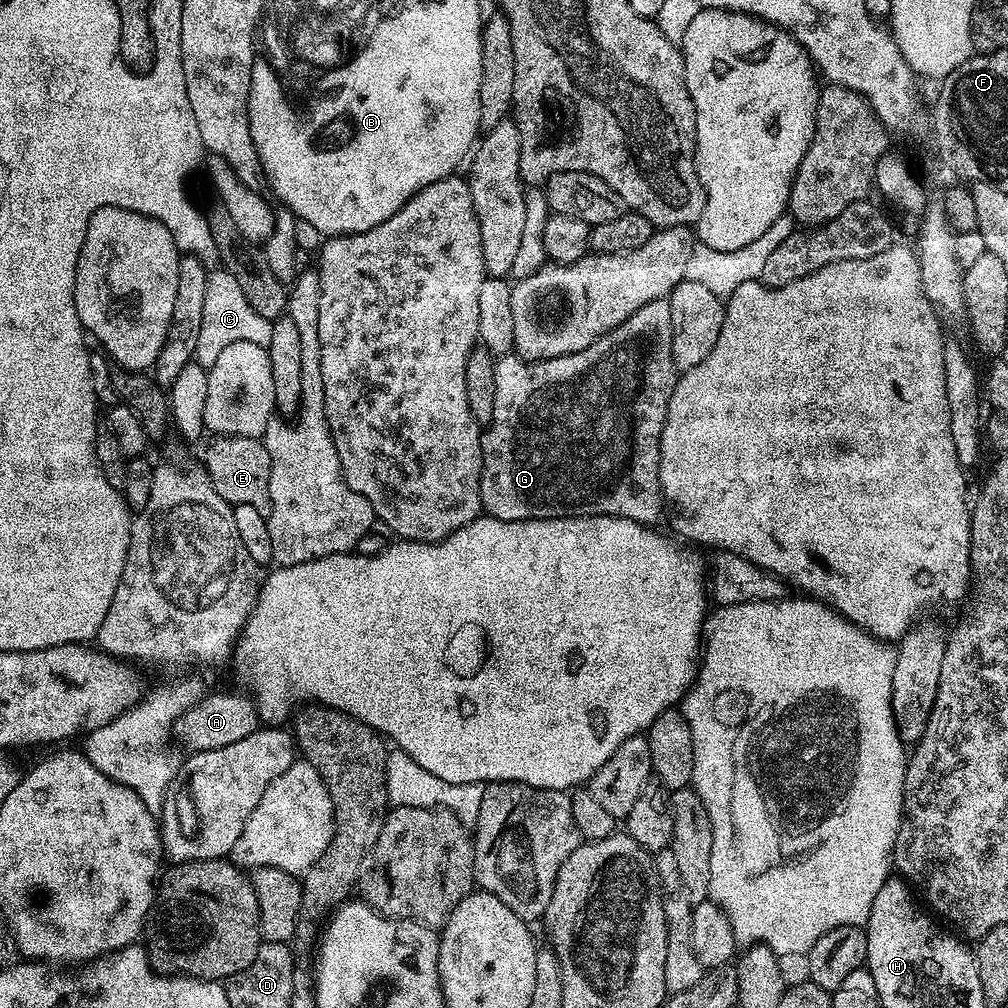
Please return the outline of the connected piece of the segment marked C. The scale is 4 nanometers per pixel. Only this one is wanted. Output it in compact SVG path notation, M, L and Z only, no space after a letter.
M225 270L209 271L208 280L202 285L204 301L200 304L200 320L196 329L195 363L210 369L218 359L218 354L233 342L254 342L267 348L272 337L272 321L267 320L246 300L234 274Z

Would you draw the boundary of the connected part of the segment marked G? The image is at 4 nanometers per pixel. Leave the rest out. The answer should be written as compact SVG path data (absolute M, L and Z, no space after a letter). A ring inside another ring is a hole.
M667 299L655 300L642 310L638 310L622 326L607 332L598 342L586 346L586 350L578 350L574 354L566 354L549 360L527 361L522 356L509 354L496 360L494 370L494 414L492 423L487 426L482 436L484 465L480 479L480 506L487 515L499 520L545 520L546 518L562 518L563 516L617 516L630 518L639 524L655 525L656 519L666 512L664 491L660 485L660 439L666 422L666 414L670 406L672 391L678 379L678 369L672 357L672 323L670 322L670 306ZM632 384L636 384L636 400L632 400ZM568 436L588 436L588 440L580 440L580 444L588 444L580 456L572 456L568 460ZM552 464L560 468L568 468L568 464L580 464L580 468L588 468L584 472L584 480L552 480Z

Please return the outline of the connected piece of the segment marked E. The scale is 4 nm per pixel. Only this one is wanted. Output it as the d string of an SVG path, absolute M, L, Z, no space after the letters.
M217 435L204 452L202 467L208 473L208 480L222 494L222 498L233 506L254 506L258 514L268 516L272 513L270 498L270 478L272 477L273 453L266 450L263 439L255 436Z

